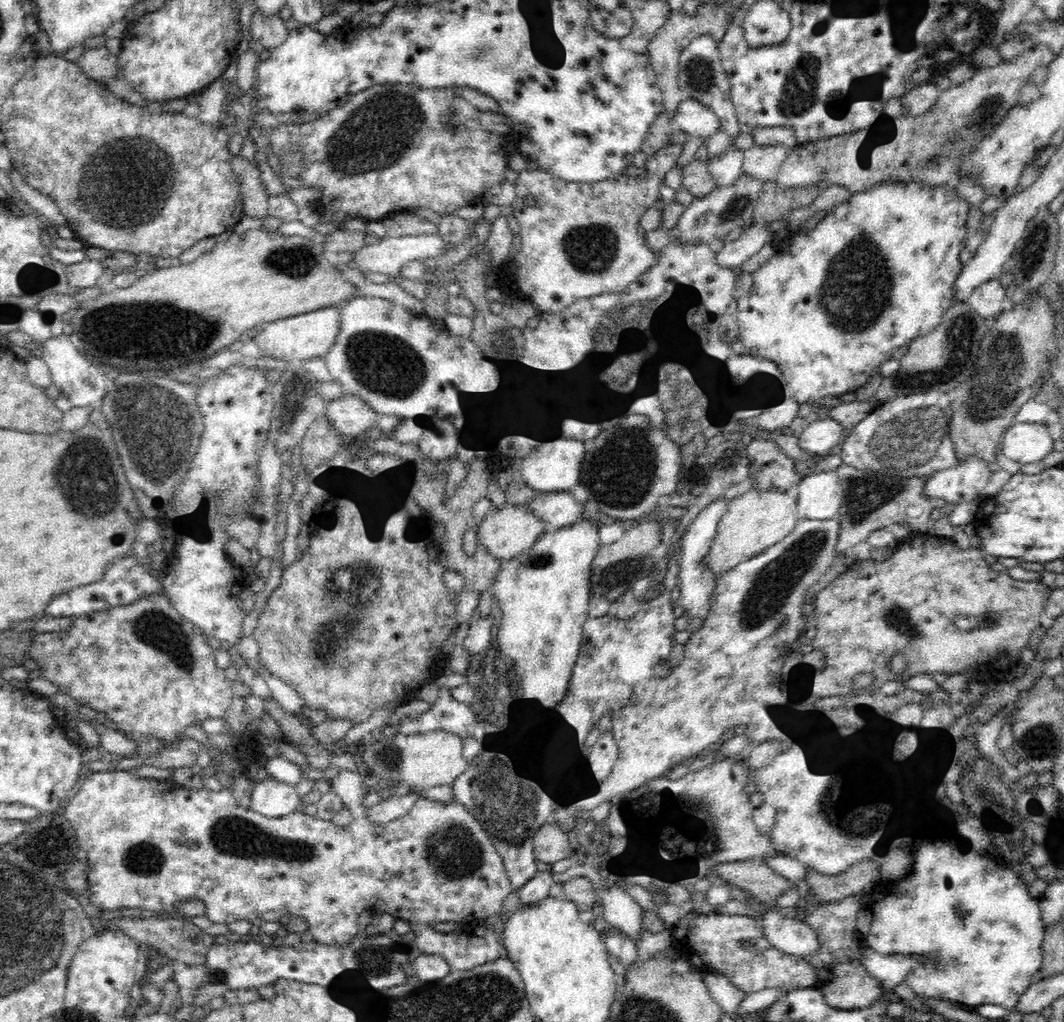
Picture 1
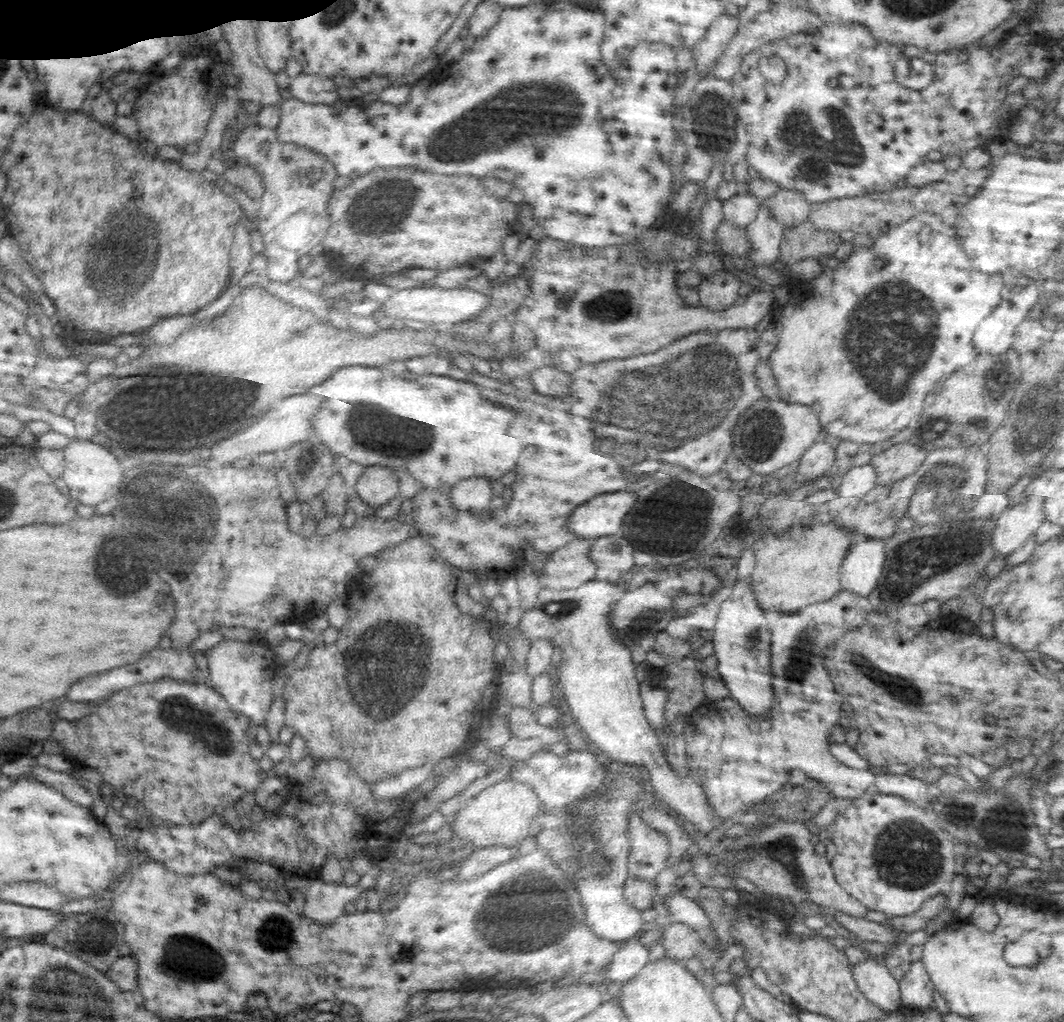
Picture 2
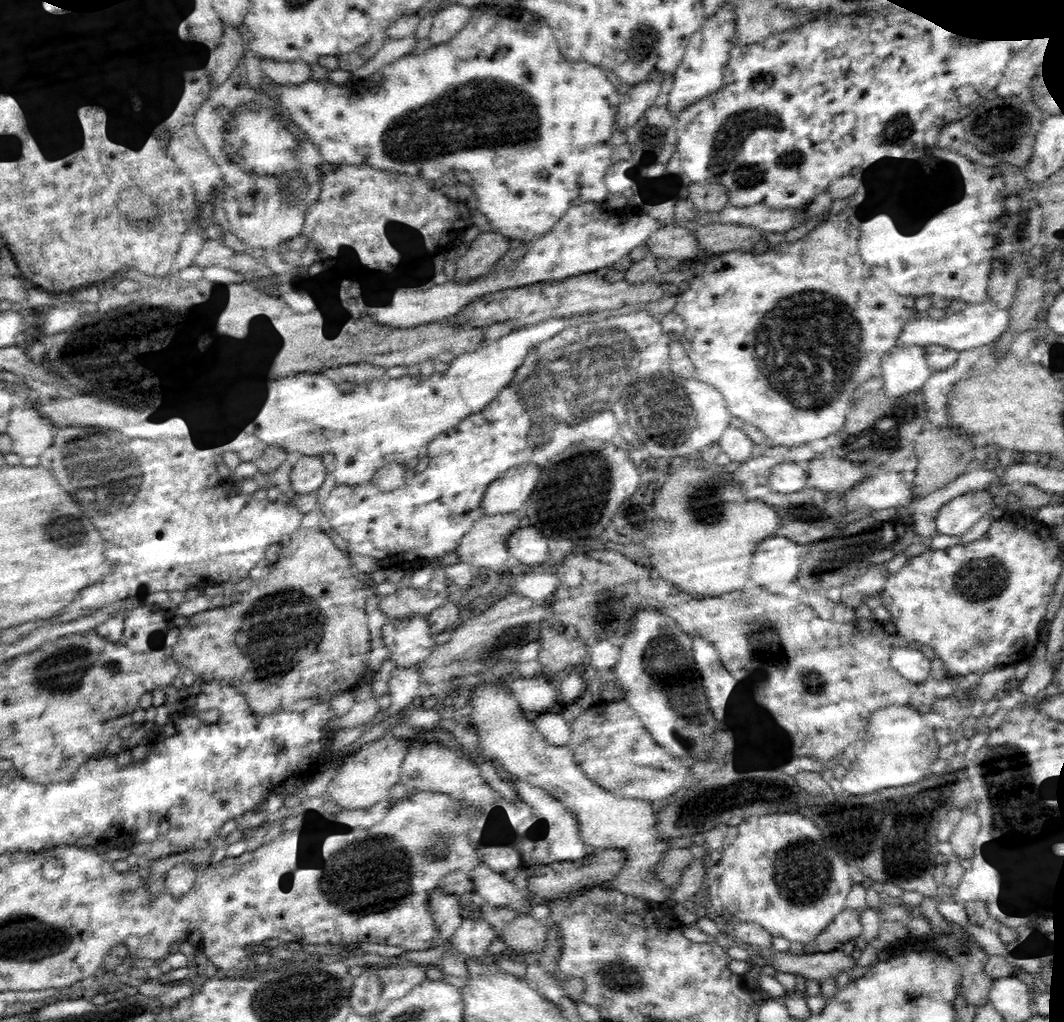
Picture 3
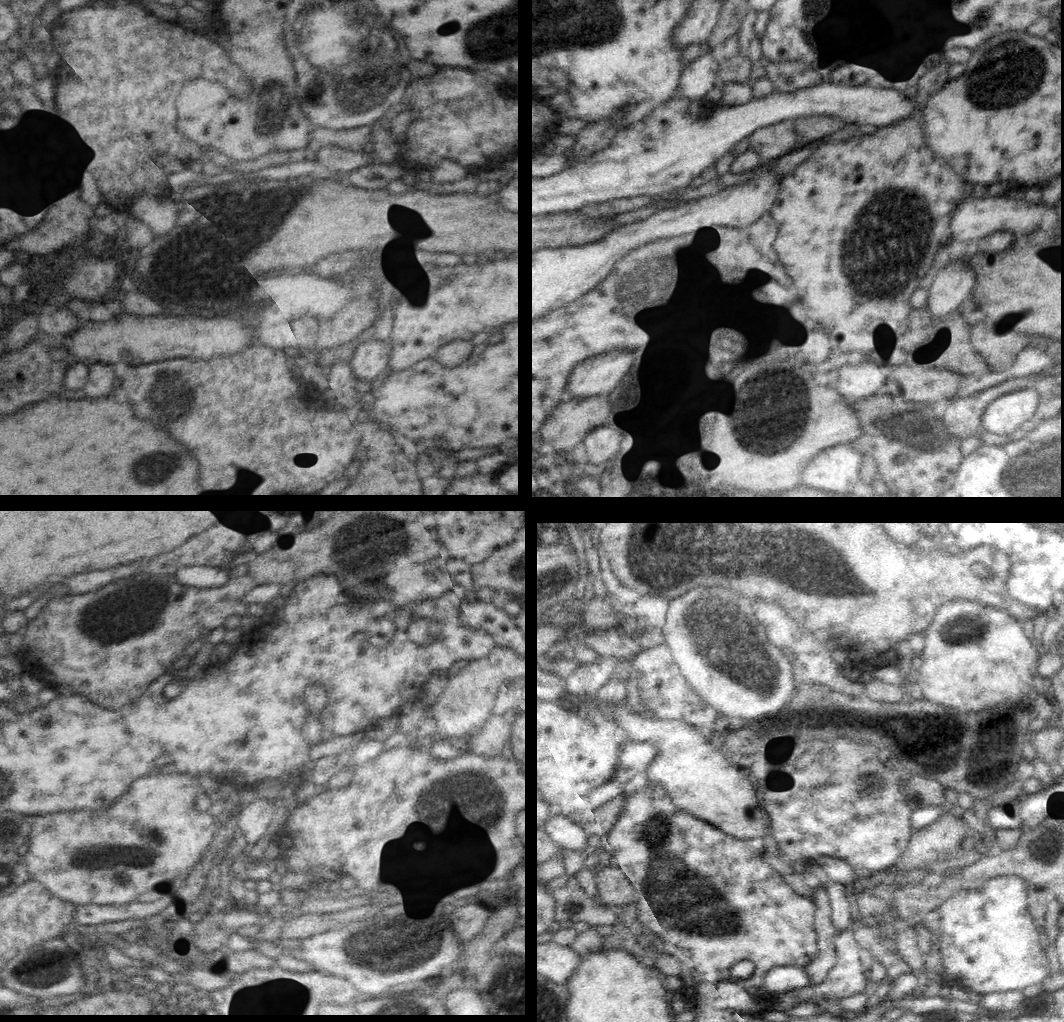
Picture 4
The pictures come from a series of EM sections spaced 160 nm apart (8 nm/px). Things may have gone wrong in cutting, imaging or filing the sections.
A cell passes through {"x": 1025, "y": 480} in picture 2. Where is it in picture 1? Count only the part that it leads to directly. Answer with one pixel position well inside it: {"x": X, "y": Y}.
{"x": 958, "y": 484}

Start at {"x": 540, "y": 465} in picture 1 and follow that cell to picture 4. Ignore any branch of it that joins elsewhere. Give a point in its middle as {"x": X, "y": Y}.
{"x": 596, "y": 377}

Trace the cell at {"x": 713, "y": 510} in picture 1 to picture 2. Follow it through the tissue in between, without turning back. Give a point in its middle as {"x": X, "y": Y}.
{"x": 742, "y": 636}

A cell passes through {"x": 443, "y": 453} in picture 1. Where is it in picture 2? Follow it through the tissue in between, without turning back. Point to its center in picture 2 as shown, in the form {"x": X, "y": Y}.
{"x": 473, "y": 495}

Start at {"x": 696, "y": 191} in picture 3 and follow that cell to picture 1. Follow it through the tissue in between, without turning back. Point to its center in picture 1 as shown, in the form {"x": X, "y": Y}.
{"x": 764, "y": 163}

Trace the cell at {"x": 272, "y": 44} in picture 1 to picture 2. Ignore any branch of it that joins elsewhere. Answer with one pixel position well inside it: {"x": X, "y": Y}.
{"x": 253, "y": 82}

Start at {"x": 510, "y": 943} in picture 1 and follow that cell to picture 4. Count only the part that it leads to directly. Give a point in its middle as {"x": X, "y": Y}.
{"x": 622, "y": 1014}

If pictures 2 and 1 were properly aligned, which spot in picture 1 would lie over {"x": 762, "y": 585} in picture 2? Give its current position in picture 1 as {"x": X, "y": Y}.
{"x": 720, "y": 533}

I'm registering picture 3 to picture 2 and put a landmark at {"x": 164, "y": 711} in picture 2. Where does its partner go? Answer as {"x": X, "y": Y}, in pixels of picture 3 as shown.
{"x": 61, "y": 670}

